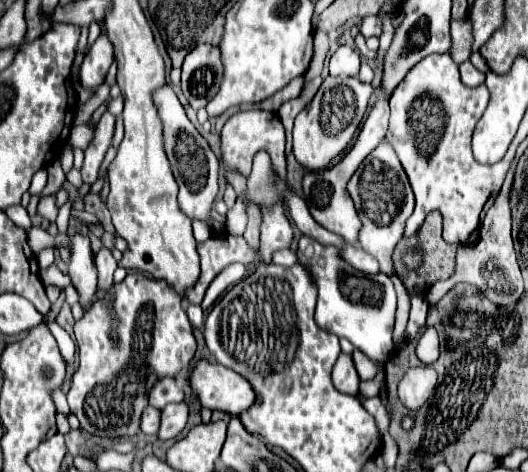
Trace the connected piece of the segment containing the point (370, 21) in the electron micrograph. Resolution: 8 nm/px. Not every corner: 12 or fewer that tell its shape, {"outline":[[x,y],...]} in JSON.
{"outline":[[365,16],[361,32],[365,38],[380,37],[381,18]]}

